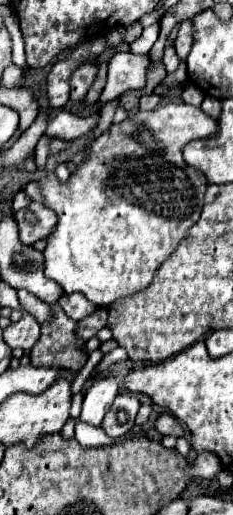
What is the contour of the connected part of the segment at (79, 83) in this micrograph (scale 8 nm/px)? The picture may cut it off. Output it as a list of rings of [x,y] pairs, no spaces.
[[[87,63],[76,69],[71,76],[71,99],[81,101],[95,77],[97,77],[97,63]]]

